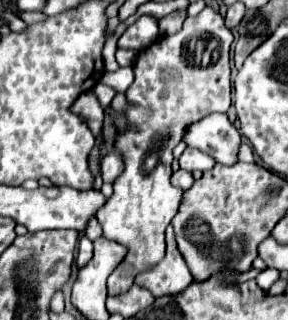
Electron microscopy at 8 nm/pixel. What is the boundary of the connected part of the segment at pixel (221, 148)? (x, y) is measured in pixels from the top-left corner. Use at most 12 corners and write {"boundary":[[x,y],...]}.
{"boundary":[[209,114],[183,142],[233,166],[241,146],[227,114]]}

